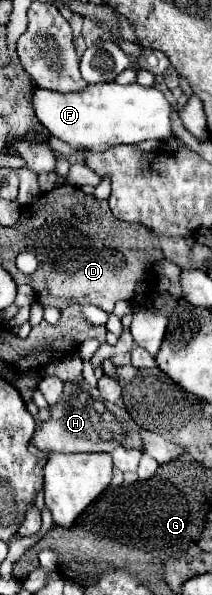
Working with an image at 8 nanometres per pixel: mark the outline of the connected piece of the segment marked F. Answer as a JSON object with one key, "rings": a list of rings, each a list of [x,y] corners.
{"rings":[[[99,82],[87,84],[85,90],[73,94],[61,94],[55,90],[33,88],[33,108],[39,122],[49,130],[51,136],[71,144],[75,150],[107,150],[117,144],[139,144],[143,140],[163,140],[173,134],[171,130],[171,112],[173,106],[165,100],[163,92],[153,88],[143,88],[139,84],[121,86],[117,82]]]}

